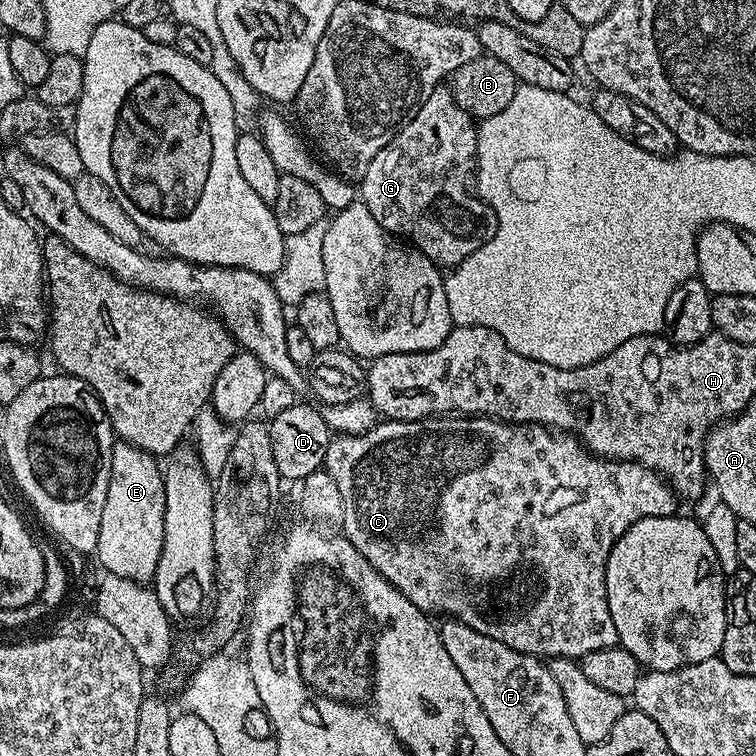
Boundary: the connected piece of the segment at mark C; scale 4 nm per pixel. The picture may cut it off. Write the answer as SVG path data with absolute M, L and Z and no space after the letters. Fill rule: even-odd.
M452 414L447 418L429 418L427 420L385 419L383 422L377 422L372 429L362 433L360 436L336 434L328 441L324 468L330 474L330 478L334 478L334 482L338 482L338 491L342 494L342 506L344 507L342 534L352 543L354 550L358 550L358 554L362 554L362 558L366 558L366 562L370 562L370 566L374 566L374 570L378 570L378 574L382 574L382 578L386 578L386 582L390 582L406 598L410 598L410 602L414 602L414 606L418 606L420 612L425 614L437 612L440 618L448 617L462 622L466 626L478 630L478 634L486 634L490 638L494 638L522 654L537 658L579 658L590 654L594 650L614 648L619 645L618 630L614 627L614 618L610 618L610 606L606 598L606 562L610 558L610 550L614 546L614 542L618 542L618 538L622 538L622 534L626 530L630 530L630 526L634 526L634 522L638 522L647 516L671 516L677 511L676 503L678 503L678 497L673 492L672 486L668 483L667 479L661 476L660 473L652 471L645 464L630 460L606 460L592 455L571 434L553 434L542 424L513 424L507 420L497 420L491 416Z

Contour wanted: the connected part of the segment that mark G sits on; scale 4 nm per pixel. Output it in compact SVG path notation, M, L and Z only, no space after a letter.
M441 86L436 88L430 94L430 98L426 98L426 102L422 102L422 106L414 114L411 122L404 125L386 146L382 146L382 150L378 150L378 154L374 154L374 158L370 162L366 174L358 184L359 199L370 210L370 214L374 214L374 218L378 218L381 226L383 226L386 231L392 233L393 236L403 238L405 241L410 242L411 247L417 248L422 254L426 254L426 258L430 258L436 265L444 270L455 268L456 265L460 264L467 256L474 254L474 250L481 248L496 230L495 214L493 214L491 208L489 208L483 200L474 195L473 189L470 187L470 181L473 179L474 169L476 167L476 129L477 125L474 123L474 117L456 103L456 98L452 95L451 87Z

